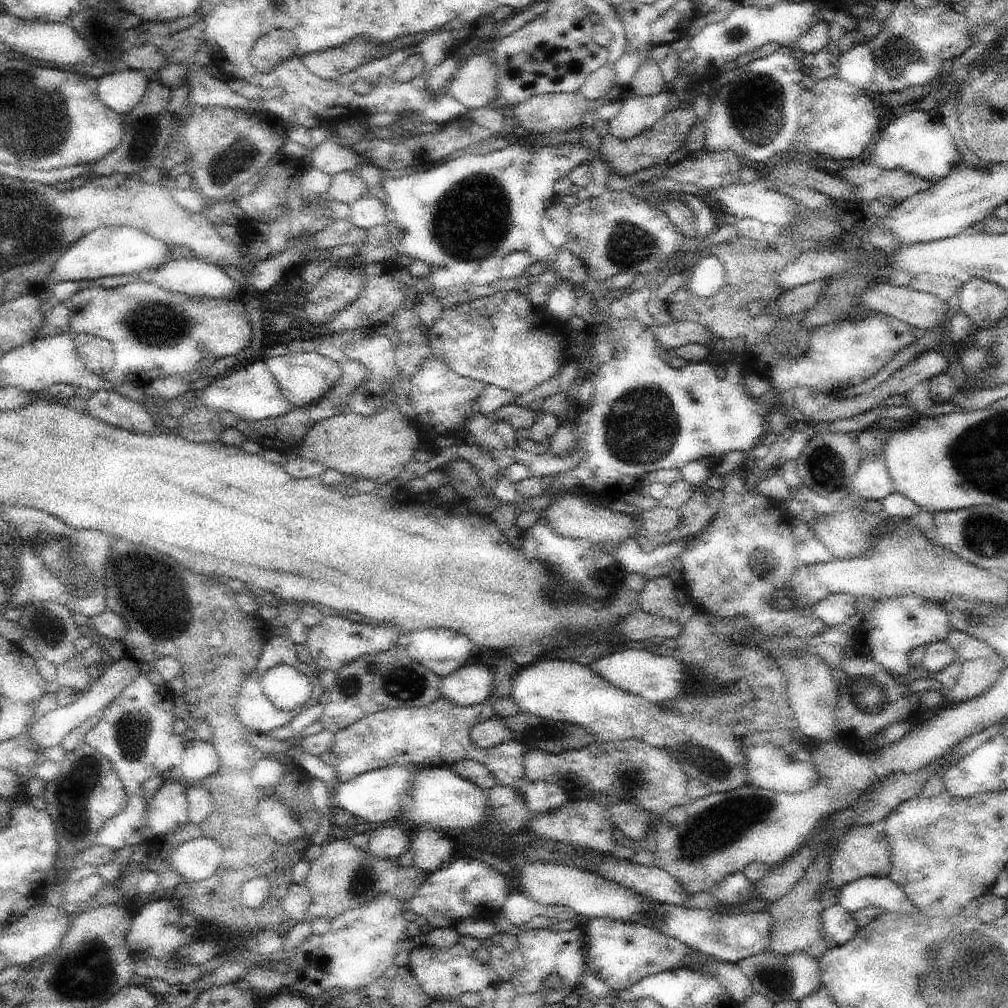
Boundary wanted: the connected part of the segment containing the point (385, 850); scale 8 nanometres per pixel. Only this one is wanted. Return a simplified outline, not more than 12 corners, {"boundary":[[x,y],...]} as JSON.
{"boundary":[[400,825],[376,828],[368,851],[398,860],[410,848],[410,831]]}

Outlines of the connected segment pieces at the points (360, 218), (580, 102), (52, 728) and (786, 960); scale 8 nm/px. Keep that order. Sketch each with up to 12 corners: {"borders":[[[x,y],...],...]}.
{"borders":[[[370,194],[354,202],[349,219],[364,230],[392,226],[388,206]],[[534,95],[510,112],[530,133],[586,125],[587,98]],[[123,658],[67,707],[39,718],[31,741],[43,753],[87,718],[103,712],[135,678],[140,663]],[[804,951],[764,952],[737,962],[774,1004],[802,1002],[822,986]]]}

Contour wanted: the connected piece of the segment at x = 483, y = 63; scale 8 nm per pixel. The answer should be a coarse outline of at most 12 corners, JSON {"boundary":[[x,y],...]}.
{"boundary":[[464,60],[446,88],[468,110],[497,98],[497,66]]}

